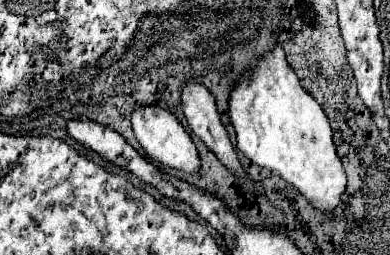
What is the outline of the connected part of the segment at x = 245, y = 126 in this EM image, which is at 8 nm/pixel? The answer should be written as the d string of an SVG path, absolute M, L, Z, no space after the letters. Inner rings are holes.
M280 46L236 84L230 96L230 120L236 128L236 148L252 164L278 172L316 210L332 216L346 192L346 172L336 154L324 110L302 88Z

